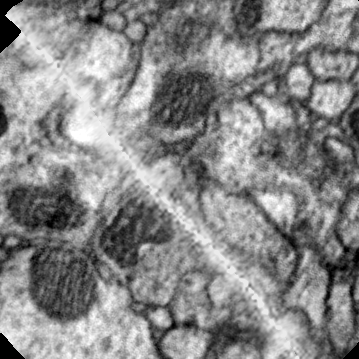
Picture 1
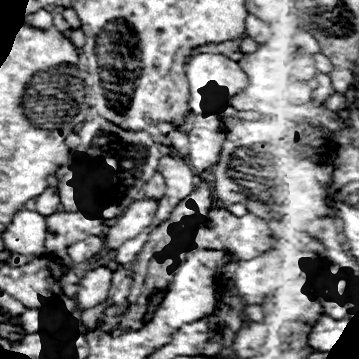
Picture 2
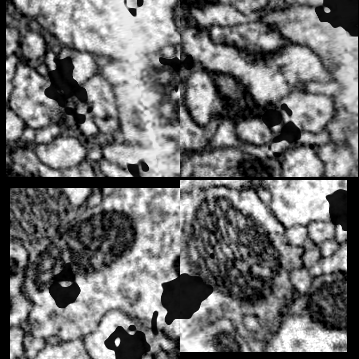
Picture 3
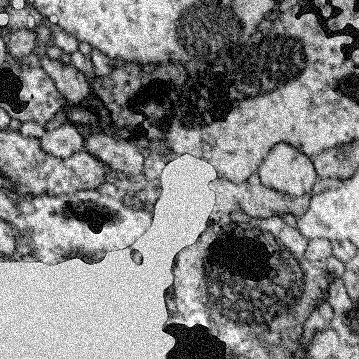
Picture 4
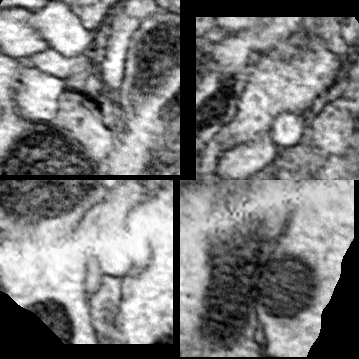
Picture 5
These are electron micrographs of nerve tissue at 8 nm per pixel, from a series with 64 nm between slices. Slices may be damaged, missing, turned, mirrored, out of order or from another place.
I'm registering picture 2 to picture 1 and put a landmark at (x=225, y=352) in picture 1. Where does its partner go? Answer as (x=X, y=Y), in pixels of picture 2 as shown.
(x=35, y=274)

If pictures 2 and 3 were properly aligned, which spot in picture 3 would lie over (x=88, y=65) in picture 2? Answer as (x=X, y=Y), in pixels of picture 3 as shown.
(x=75, y=220)

